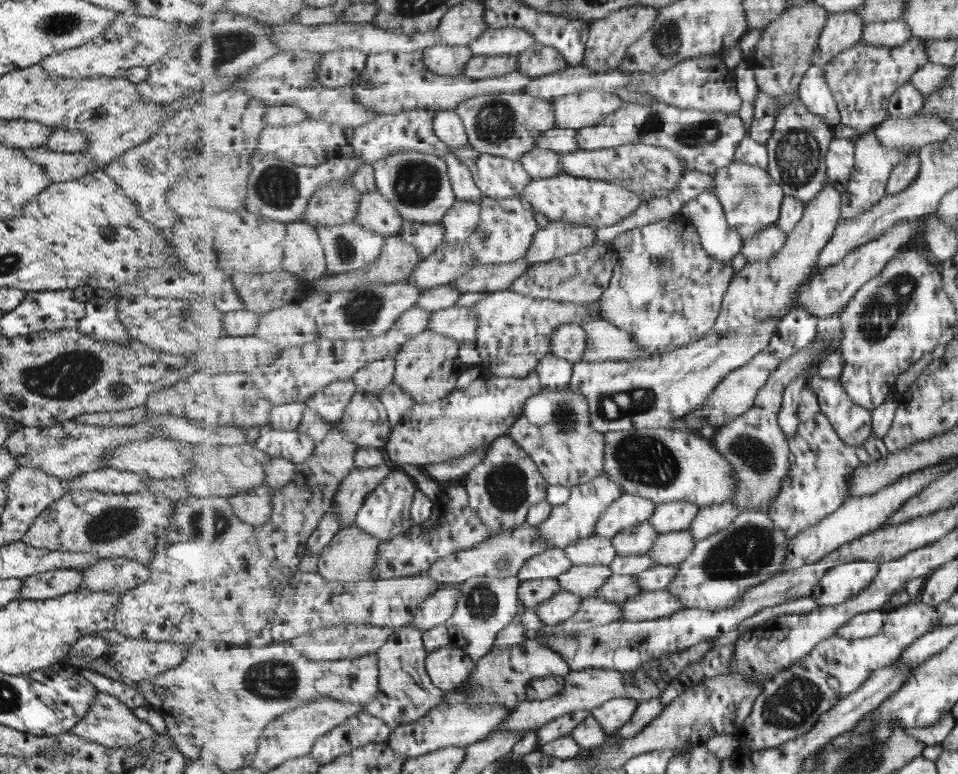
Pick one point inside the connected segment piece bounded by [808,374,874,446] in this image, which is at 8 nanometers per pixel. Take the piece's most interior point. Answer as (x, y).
(854, 423)

